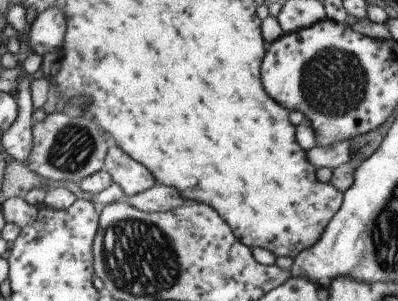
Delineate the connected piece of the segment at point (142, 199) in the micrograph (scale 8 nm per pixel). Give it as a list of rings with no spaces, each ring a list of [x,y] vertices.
[[[156,184],[144,192],[125,196],[124,201],[130,208],[138,211],[166,212],[186,204],[186,200],[172,187]]]

